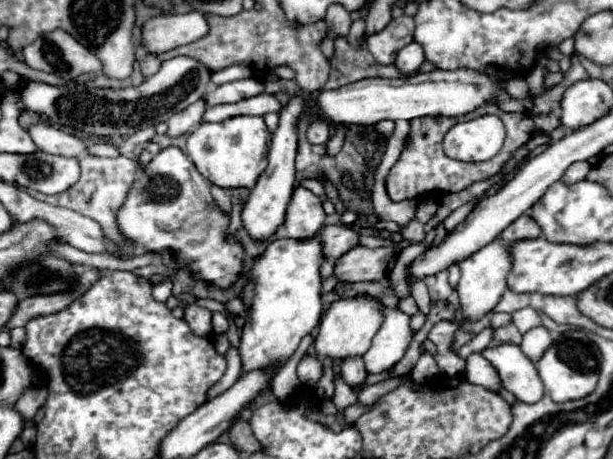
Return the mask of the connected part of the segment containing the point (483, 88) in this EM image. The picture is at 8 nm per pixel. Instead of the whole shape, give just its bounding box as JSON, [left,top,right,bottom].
[316,67,532,125]

